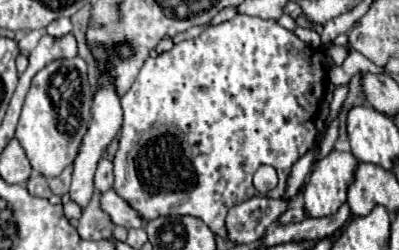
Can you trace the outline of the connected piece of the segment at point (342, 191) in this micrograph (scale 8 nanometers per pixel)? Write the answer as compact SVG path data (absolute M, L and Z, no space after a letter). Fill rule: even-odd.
M334 150L324 160L318 160L304 186L306 214L314 218L334 214L346 202L356 168L358 158L352 152Z

